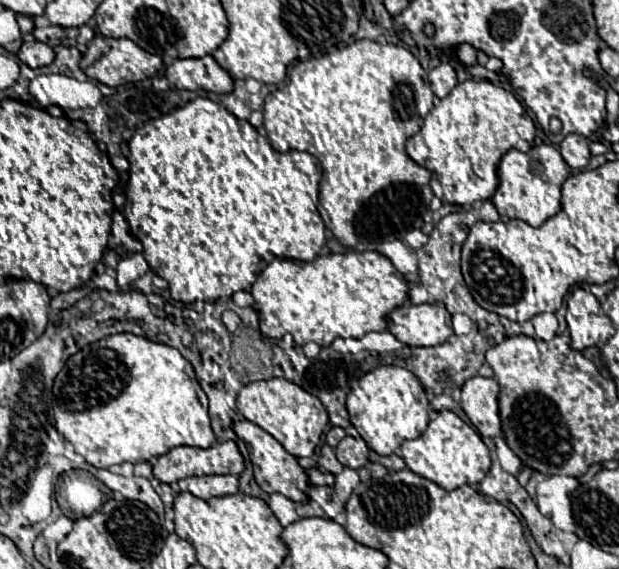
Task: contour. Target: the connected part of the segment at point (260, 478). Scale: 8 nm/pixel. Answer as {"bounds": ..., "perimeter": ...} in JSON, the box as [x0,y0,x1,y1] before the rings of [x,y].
{"bounds":[233,419,309,503],"perimeter":[[[237,419],[233,423],[233,431],[243,437],[243,441],[247,443],[247,449],[249,449],[249,457],[251,457],[251,463],[253,463],[253,471],[255,471],[255,481],[257,485],[273,495],[273,493],[281,493],[285,495],[287,499],[291,499],[293,503],[307,503],[307,491],[309,491],[309,477],[307,477],[307,471],[297,463],[297,459],[287,453],[279,441],[275,441],[267,431],[263,431],[261,427],[257,427],[255,423],[251,421],[245,421],[245,419]]]}

